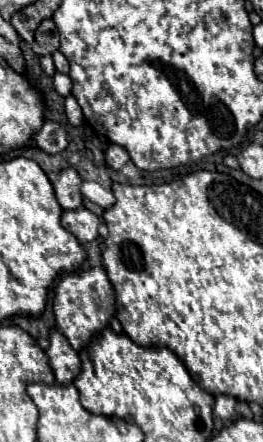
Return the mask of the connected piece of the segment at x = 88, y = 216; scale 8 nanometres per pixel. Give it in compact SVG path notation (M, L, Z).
M77 208L77 210L63 212L61 222L63 222L63 228L67 228L81 244L93 242L99 236L101 220L97 218L97 214L93 214L87 208Z

